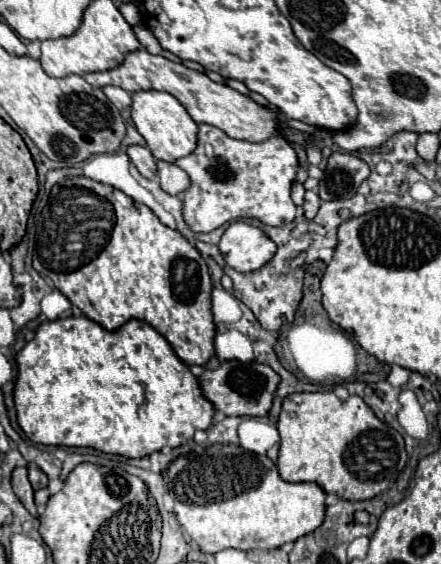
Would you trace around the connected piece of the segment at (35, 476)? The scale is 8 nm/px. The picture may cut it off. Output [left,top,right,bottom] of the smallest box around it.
[28,463,48,489]

